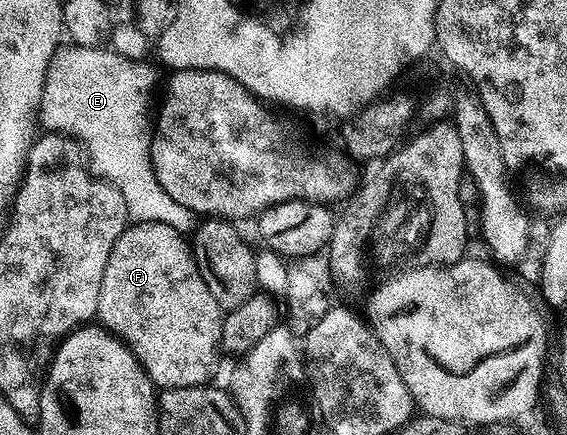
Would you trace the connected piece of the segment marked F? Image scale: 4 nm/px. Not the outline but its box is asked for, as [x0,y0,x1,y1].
[96,223,223,387]

